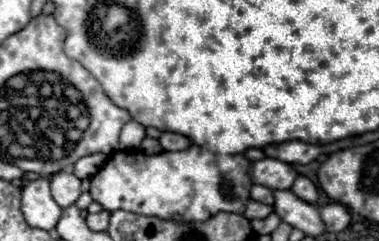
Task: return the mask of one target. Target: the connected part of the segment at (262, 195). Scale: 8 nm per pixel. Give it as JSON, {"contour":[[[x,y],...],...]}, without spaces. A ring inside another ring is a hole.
{"contour":[[[252,185],[250,189],[250,197],[258,203],[264,203],[264,205],[272,205],[272,189],[268,187],[262,187],[262,185]]]}

